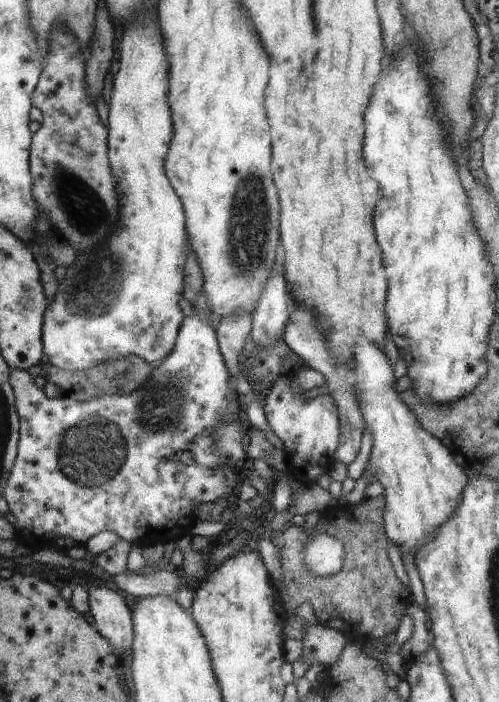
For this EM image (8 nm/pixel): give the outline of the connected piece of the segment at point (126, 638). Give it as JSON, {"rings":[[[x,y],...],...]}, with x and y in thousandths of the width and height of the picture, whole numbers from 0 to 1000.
{"rings":[[[208,833],[184,835],[174,845],[194,899],[242,932],[267,913],[267,875],[253,853],[240,843]]]}

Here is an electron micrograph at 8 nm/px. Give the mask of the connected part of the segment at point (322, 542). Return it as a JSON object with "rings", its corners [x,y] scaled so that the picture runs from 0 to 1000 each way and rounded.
{"rings":[[[633,759],[607,781],[607,802],[633,822],[663,822],[687,809],[687,772],[653,759]]]}

